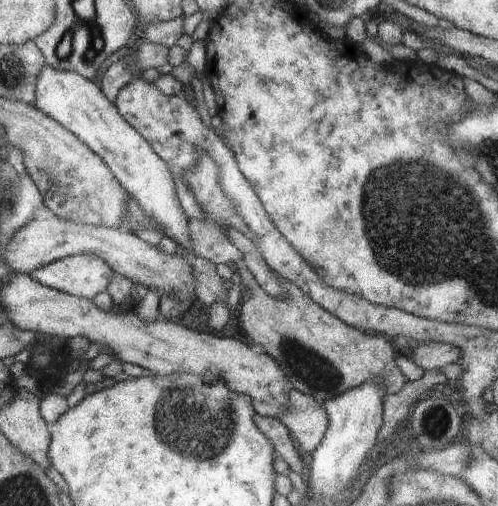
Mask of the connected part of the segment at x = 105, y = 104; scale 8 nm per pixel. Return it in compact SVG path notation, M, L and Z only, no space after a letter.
M45 65L35 85L34 106L89 147L104 165L107 165L126 193L135 197L139 207L151 219L155 219L171 239L175 239L181 247L191 250L191 241L187 233L188 221L175 197L175 183L171 179L171 168L119 115L114 103L111 103L102 93L96 82L86 79L79 73L60 71L55 67Z

